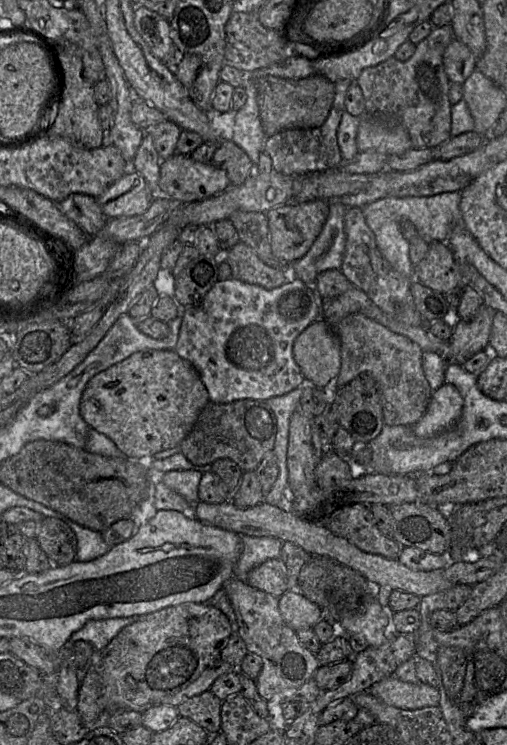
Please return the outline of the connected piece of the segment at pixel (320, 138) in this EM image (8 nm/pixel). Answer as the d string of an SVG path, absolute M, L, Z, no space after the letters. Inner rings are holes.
M352 81L335 82L335 96L325 122L315 128L291 128L267 138L264 150L272 160L274 170L284 175L304 175L338 168L344 161L337 140L337 130L345 110L345 97Z

